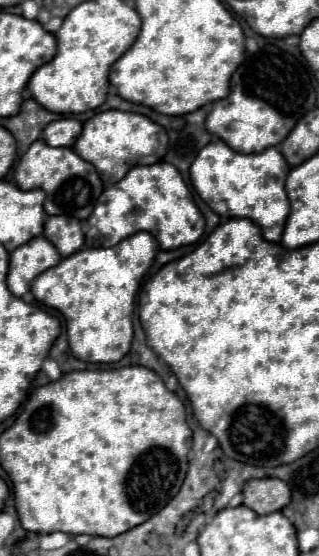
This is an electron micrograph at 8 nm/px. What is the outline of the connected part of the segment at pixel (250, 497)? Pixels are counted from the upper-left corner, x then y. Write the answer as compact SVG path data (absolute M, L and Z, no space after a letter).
M278 478L248 480L242 490L242 496L244 496L244 506L254 510L256 514L272 514L288 506L290 488L286 482Z

